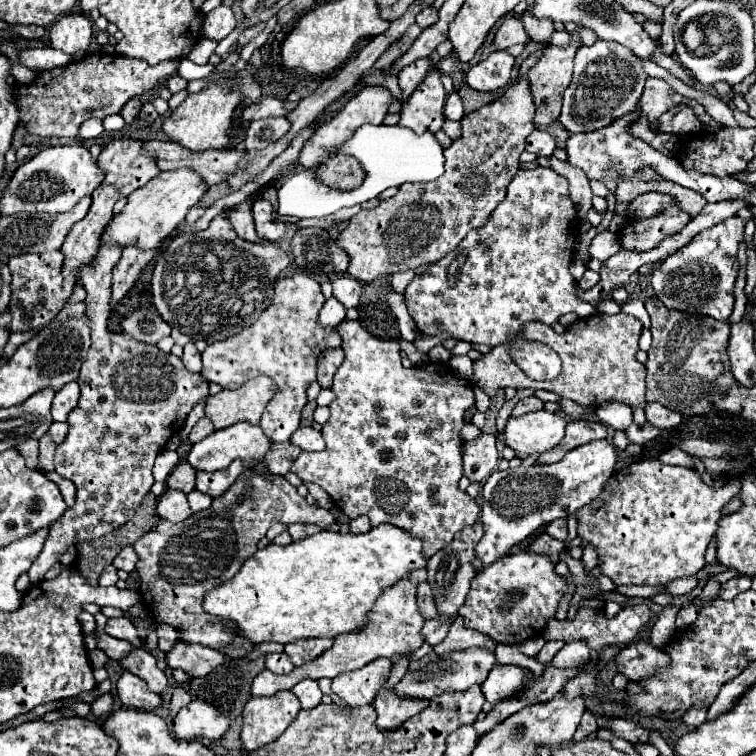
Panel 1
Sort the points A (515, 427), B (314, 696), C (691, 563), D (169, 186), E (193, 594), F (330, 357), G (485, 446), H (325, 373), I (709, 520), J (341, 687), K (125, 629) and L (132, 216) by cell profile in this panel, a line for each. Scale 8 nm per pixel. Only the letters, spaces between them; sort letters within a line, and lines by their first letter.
A
B
C I
D L
E
F H
G
J
K

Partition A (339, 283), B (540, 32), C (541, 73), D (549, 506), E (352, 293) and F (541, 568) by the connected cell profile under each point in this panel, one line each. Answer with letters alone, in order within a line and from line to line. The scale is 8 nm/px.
A E
B
C
D
F

